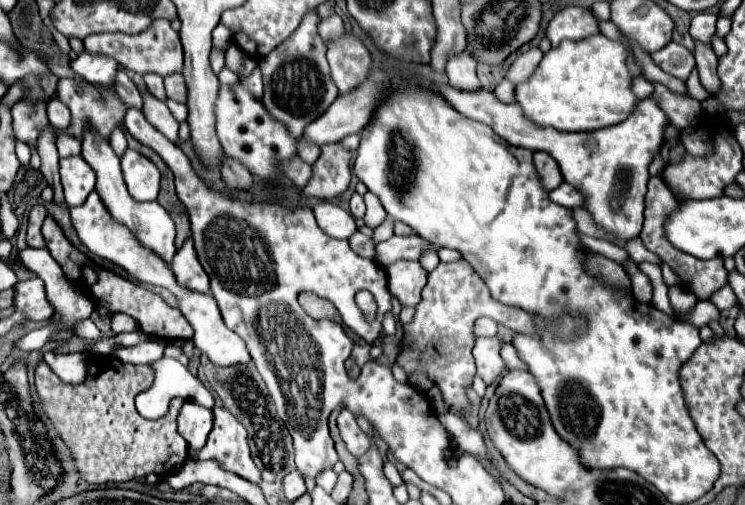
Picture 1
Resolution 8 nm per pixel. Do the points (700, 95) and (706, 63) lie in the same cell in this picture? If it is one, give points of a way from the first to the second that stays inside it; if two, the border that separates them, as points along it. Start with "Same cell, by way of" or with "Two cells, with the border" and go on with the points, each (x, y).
Two cells, with the border (696, 68), (699, 74), (699, 81), (701, 82), (701, 85), (710, 93), (710, 96)

